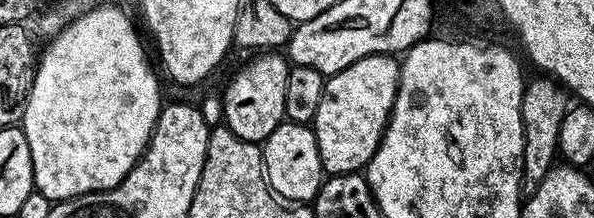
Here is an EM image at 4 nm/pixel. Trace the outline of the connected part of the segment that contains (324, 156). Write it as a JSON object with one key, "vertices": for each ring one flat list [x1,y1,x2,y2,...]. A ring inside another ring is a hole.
{"vertices":[[379,54,360,58,360,62,352,62,352,66,340,70,335,76,327,79,324,86,324,98,320,98,320,107,316,109,316,118,312,122,316,146,320,150,322,170,327,177,343,176,346,172,358,172,365,169,372,154,376,154,382,135,386,133,390,111,396,102,399,71,399,61,393,55]]}

